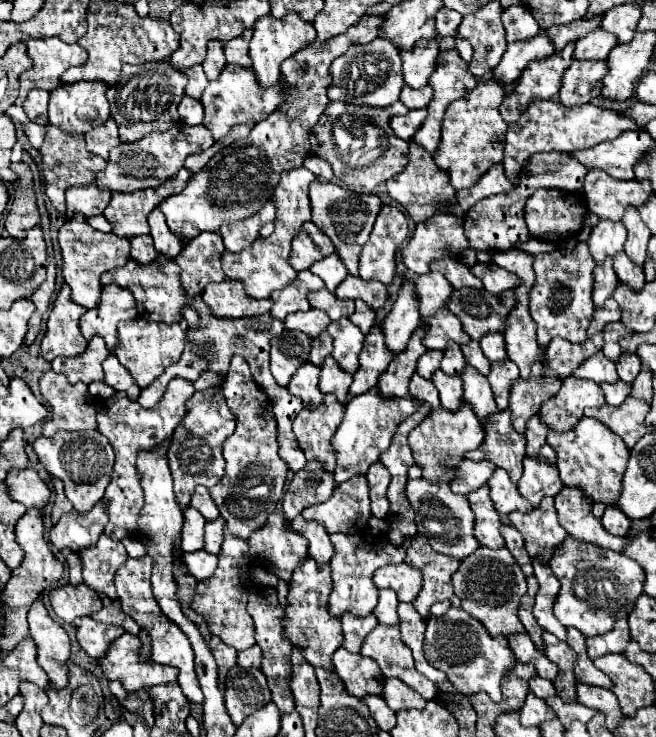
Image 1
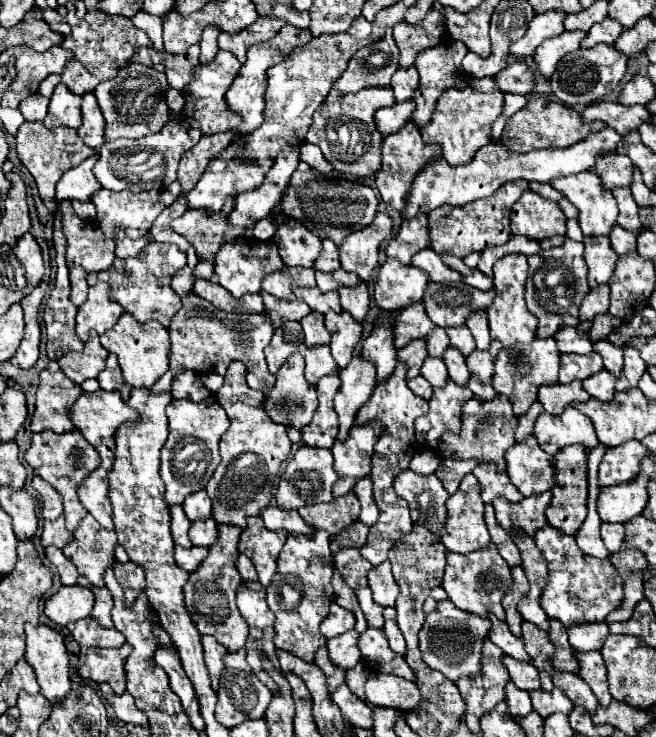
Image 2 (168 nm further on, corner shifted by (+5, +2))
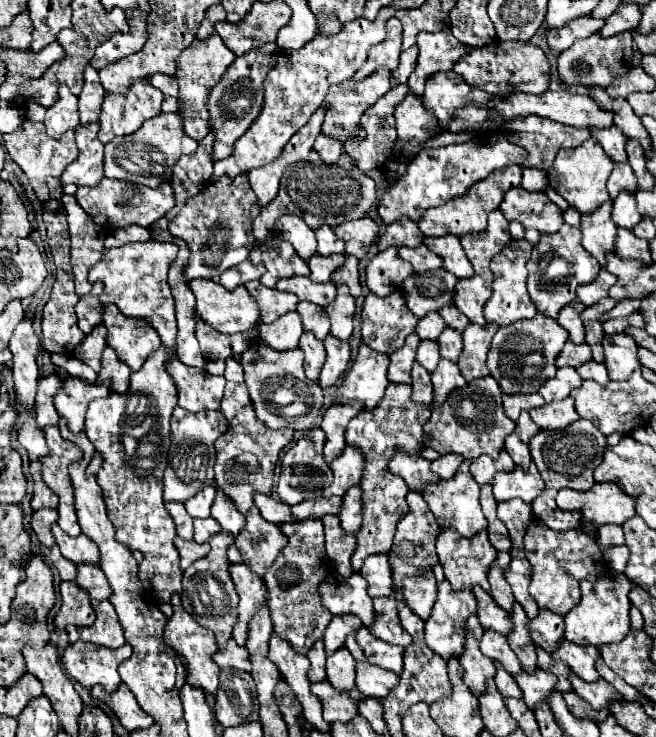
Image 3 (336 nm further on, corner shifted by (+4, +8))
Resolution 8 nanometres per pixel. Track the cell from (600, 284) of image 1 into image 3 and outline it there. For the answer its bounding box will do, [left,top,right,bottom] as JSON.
[580,199,616,269]

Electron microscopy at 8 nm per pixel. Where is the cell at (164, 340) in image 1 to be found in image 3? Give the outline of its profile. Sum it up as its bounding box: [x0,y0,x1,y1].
[104,305,160,371]

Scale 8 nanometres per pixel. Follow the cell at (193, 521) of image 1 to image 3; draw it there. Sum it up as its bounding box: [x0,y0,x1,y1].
[166,501,192,541]

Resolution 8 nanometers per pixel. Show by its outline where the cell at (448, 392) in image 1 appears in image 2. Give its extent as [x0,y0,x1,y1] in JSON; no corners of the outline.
[421,357,447,387]

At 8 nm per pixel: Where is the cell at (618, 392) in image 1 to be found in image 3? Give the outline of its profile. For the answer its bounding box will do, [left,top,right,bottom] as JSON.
[576,361,608,385]

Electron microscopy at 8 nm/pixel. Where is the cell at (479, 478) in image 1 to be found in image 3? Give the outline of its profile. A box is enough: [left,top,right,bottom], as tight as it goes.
[430,455,464,479]

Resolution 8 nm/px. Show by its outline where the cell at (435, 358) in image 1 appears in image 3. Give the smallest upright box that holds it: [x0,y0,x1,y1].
[388,333,420,383]

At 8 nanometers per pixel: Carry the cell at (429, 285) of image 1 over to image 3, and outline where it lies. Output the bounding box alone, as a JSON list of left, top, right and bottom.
[366,249,414,297]

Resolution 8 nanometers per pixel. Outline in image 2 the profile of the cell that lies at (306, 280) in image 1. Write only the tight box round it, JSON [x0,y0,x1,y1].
[263,267,315,301]

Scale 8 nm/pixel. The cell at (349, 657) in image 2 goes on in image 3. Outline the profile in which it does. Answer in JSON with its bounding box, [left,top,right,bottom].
[326,647,356,693]

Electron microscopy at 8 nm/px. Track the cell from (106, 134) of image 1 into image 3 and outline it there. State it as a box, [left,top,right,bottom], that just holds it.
[78,65,106,125]

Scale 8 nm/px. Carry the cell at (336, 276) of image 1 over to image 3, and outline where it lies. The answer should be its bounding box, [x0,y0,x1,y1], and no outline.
[314,225,344,255]

